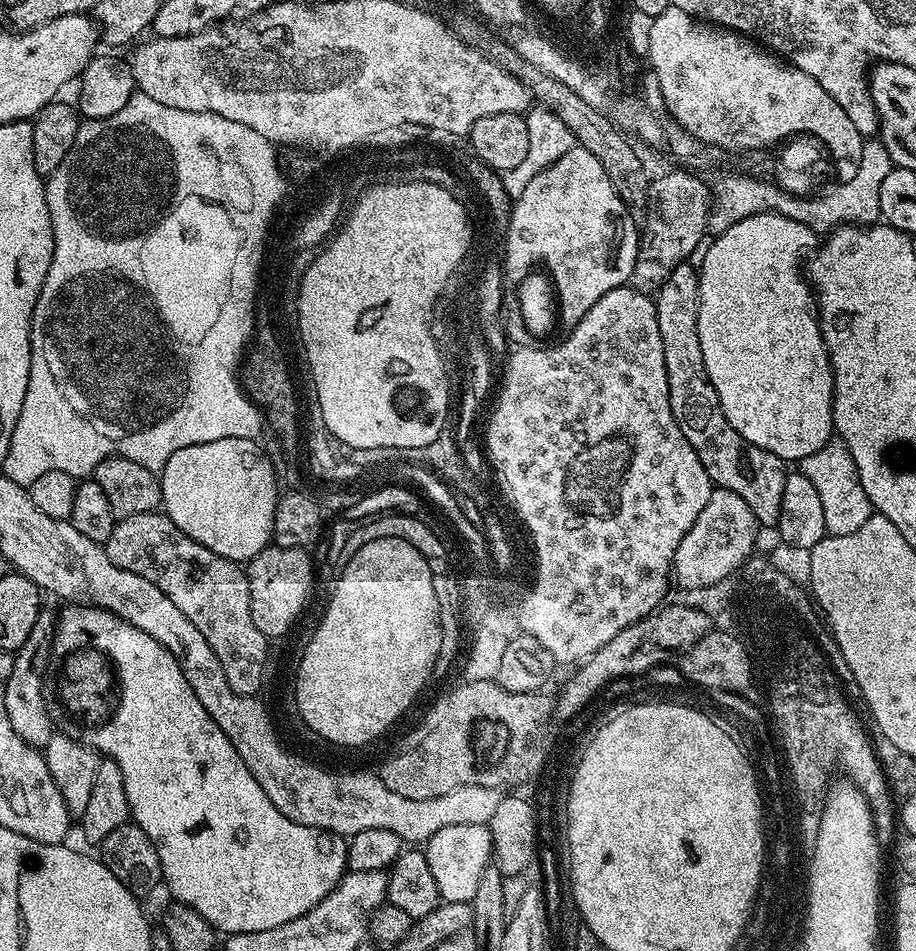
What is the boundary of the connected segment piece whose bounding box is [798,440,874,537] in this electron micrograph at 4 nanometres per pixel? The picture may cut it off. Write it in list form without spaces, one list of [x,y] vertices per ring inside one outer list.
[[[831,441],[815,454],[807,455],[806,458],[799,461],[798,468],[817,487],[818,498],[821,499],[826,519],[827,535],[841,537],[852,534],[866,522],[868,517],[874,514],[872,504],[858,478],[853,456],[843,441]]]

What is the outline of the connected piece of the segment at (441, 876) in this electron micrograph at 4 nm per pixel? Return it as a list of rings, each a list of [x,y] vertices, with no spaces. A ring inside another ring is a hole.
[[[459,824],[446,826],[446,830],[438,830],[423,845],[426,862],[430,862],[430,870],[434,873],[434,882],[438,882],[440,898],[443,902],[471,902],[478,890],[478,882],[482,879],[482,870],[490,867],[492,860],[492,835],[487,824]]]

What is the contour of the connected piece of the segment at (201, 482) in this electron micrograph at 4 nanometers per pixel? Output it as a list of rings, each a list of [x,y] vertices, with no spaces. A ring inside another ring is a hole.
[[[220,440],[220,444],[202,442],[194,446],[186,446],[174,454],[170,454],[170,462],[166,462],[166,466],[163,472],[159,473],[159,477],[160,499],[163,511],[172,519],[174,526],[178,526],[178,530],[182,530],[182,534],[194,538],[194,542],[198,542],[202,546],[214,550],[214,554],[222,554],[222,558],[237,562],[253,560],[262,549],[269,547],[272,539],[274,510],[276,509],[276,501],[278,499],[278,486],[274,482],[273,471],[268,468],[268,464],[264,464],[264,456],[260,456],[260,452],[256,452],[256,448],[252,448],[252,444],[244,444],[244,440]]]

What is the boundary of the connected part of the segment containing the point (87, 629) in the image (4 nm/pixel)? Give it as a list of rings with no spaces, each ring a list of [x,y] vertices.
[[[73,603],[71,606],[64,606],[64,609],[62,610],[59,609],[58,619],[56,621],[56,632],[52,635],[50,672],[51,675],[52,672],[56,675],[56,696],[60,699],[55,700],[55,698],[52,698],[49,699],[48,702],[48,710],[52,713],[55,727],[59,729],[63,735],[72,736],[75,740],[79,740],[80,743],[87,744],[89,748],[95,748],[101,757],[118,762],[118,766],[122,766],[122,776],[126,778],[126,798],[128,799],[128,810],[131,819],[139,828],[146,830],[150,842],[154,842],[154,850],[158,850],[158,858],[160,859],[160,875],[166,888],[168,884],[169,890],[172,891],[171,899],[173,901],[190,906],[194,910],[198,910],[198,914],[202,914],[202,918],[206,918],[206,922],[210,922],[217,933],[231,934],[234,932],[253,932],[254,930],[274,930],[274,926],[282,926],[286,922],[290,922],[294,918],[306,914],[311,908],[318,906],[318,902],[322,902],[322,898],[326,898],[326,894],[330,894],[336,889],[337,884],[339,884],[348,868],[348,846],[345,837],[338,836],[335,832],[324,832],[320,828],[302,826],[298,822],[286,818],[286,814],[279,812],[274,806],[274,802],[270,802],[270,798],[266,798],[266,790],[262,790],[262,786],[258,786],[254,774],[250,774],[246,762],[242,762],[242,758],[238,754],[236,747],[230,742],[230,738],[226,738],[226,734],[222,734],[218,722],[214,722],[214,718],[210,718],[210,714],[206,714],[206,706],[202,706],[202,702],[198,702],[194,690],[190,690],[190,682],[186,682],[186,674],[182,674],[182,670],[178,666],[174,654],[170,654],[170,650],[166,650],[166,646],[162,646],[162,642],[156,642],[154,638],[150,638],[150,634],[146,634],[142,630],[130,626],[122,618],[118,618],[113,612],[108,612],[105,608],[94,608]]]

